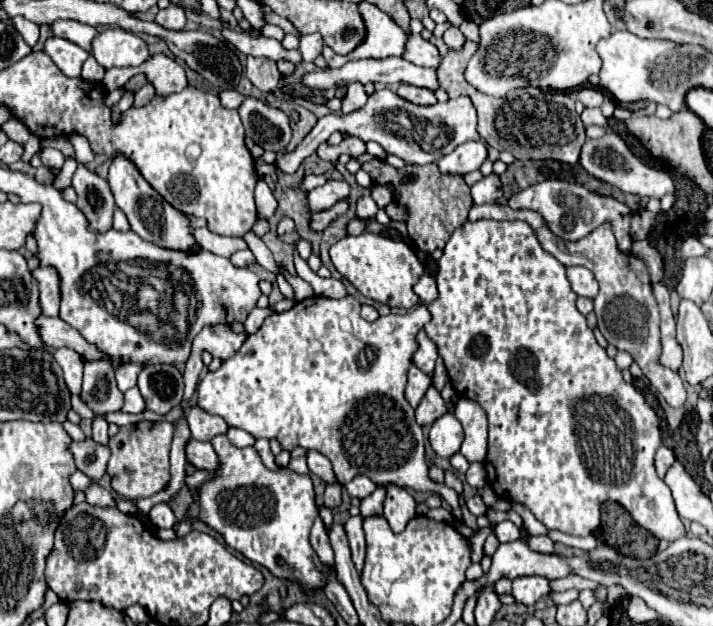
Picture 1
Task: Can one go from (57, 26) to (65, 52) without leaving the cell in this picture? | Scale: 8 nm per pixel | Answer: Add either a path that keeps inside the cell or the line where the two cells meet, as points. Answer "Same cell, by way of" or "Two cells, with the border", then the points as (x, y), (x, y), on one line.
Two cells, with the border (53, 37), (67, 39), (69, 42), (75, 43), (77, 46), (80, 46), (82, 49), (84, 49), (84, 51), (91, 52)

